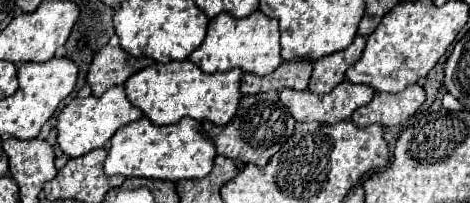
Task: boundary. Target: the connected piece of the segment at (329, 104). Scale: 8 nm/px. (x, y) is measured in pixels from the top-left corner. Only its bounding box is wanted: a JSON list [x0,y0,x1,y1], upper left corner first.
[281,82,375,122]

